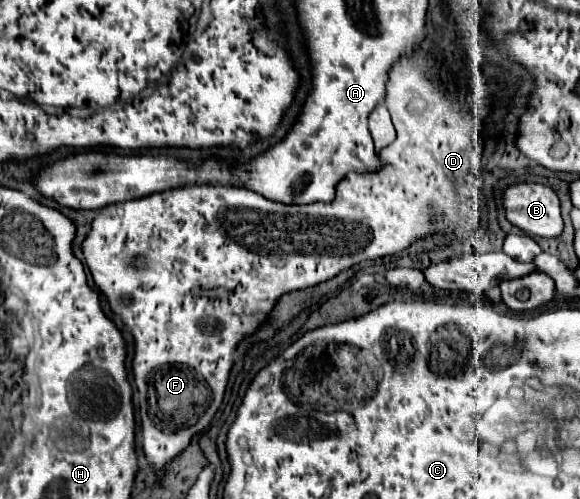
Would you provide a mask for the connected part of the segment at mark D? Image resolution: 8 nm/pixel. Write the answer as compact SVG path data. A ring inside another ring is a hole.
M417 47L413 53L399 57L387 75L385 105L397 131L397 139L379 153L387 167L381 169L381 173L349 173L345 181L337 185L335 201L297 207L277 205L275 201L265 201L265 197L245 189L195 185L113 203L97 211L89 223L87 237L81 243L83 263L87 263L95 287L107 299L111 311L129 327L135 339L131 367L139 391L141 449L147 463L155 469L155 483L163 481L167 465L189 445L191 437L211 423L223 401L239 341L257 333L261 325L267 323L279 297L329 281L357 263L395 255L411 247L415 241L451 233L459 223L465 223L467 217L461 215L467 215L467 211L473 213L469 215L469 227L473 231L479 227L479 205L475 203L473 209L467 207L459 187L465 181L477 179L475 171L483 157L481 133L475 129L473 119L461 119L459 103L453 103L449 71L443 69L443 63L437 57ZM133 253L147 253L145 257L149 257L149 265L145 265L145 269L133 269L133 265L129 265ZM173 363L189 365L209 381L209 387L213 389L213 405L209 405L205 417L201 417L193 429L161 433L161 429L153 429L153 423L149 423L147 381L157 365Z

